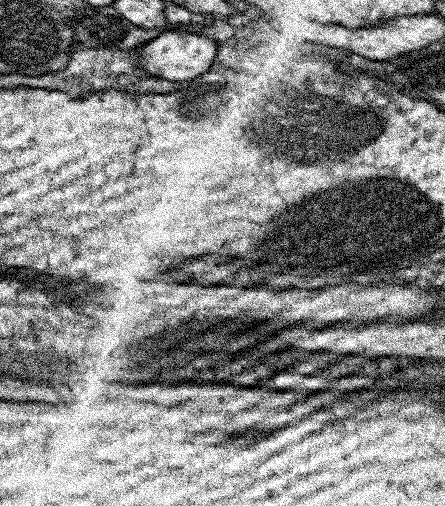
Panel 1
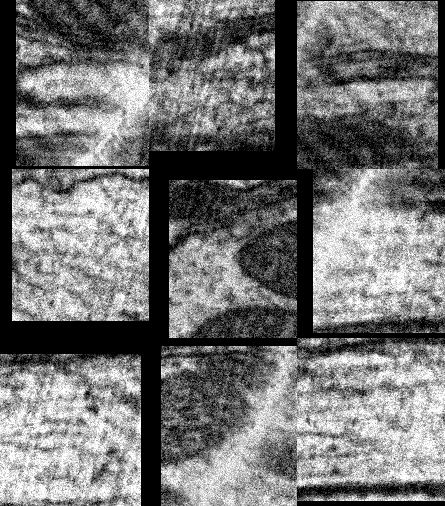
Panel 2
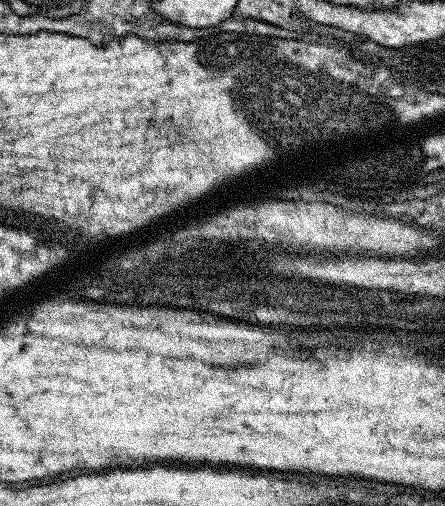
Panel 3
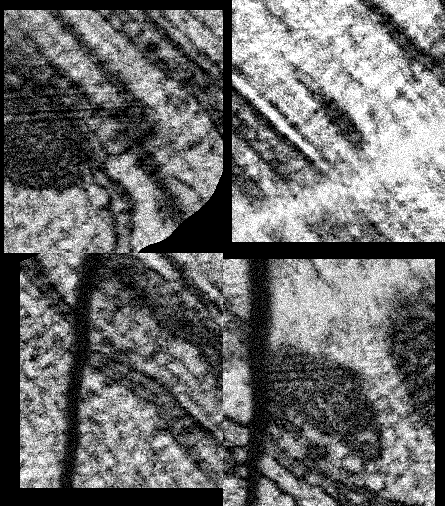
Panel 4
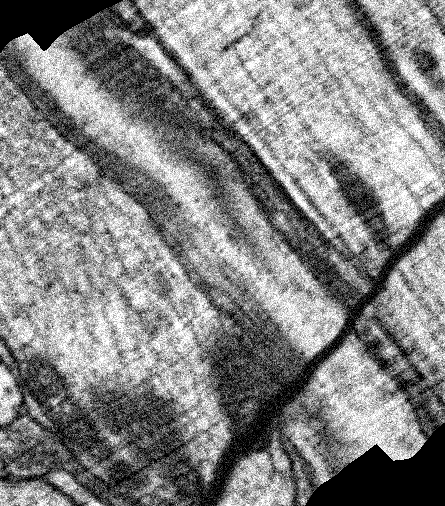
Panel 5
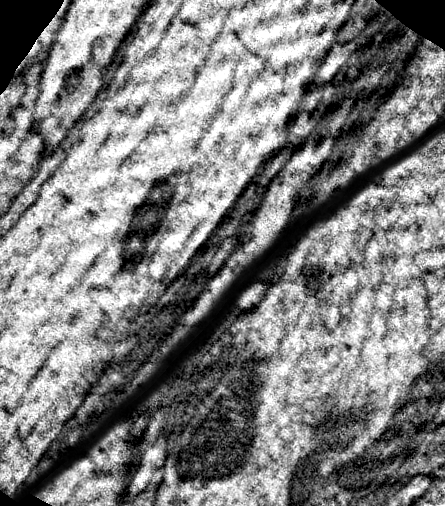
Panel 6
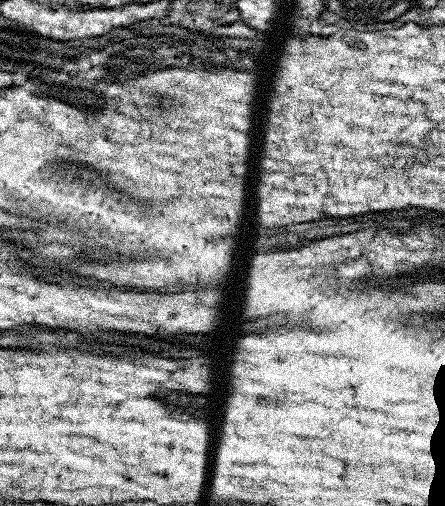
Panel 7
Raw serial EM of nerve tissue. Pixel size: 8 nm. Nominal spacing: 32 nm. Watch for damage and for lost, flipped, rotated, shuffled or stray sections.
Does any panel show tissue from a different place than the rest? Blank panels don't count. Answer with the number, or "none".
none

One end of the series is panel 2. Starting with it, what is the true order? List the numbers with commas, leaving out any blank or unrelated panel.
2, 3, 1, 4, 5, 6, 7

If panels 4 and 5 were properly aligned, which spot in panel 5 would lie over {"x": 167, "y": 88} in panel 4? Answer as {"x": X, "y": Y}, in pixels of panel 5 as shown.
{"x": 380, "y": 383}

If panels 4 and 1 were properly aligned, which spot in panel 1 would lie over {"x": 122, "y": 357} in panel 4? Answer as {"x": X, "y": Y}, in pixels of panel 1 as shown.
{"x": 73, "y": 301}

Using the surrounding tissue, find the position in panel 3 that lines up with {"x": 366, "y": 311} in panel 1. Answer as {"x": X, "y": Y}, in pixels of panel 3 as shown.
{"x": 346, "y": 240}

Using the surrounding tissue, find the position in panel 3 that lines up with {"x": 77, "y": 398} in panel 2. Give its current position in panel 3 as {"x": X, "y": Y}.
{"x": 40, "y": 335}

